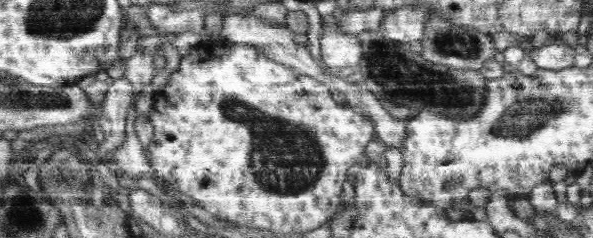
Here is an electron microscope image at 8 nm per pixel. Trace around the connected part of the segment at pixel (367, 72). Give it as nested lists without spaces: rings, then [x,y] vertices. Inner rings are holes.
[[[361,31],[357,35],[362,49],[362,60],[358,63],[360,75],[365,80],[363,87],[372,91],[380,100],[390,101],[409,108],[410,115],[417,115],[420,111],[449,116],[453,119],[464,120],[473,117],[483,105],[486,89],[486,78],[479,70],[451,69],[446,65],[439,65],[427,61],[419,51],[411,51],[409,45],[395,44],[385,38],[384,33],[377,31]]]

